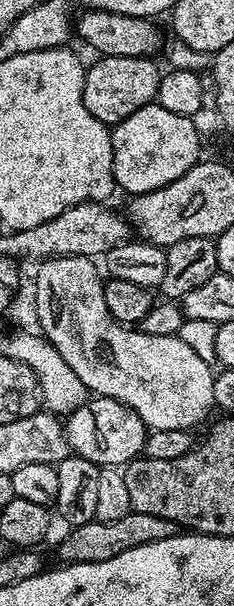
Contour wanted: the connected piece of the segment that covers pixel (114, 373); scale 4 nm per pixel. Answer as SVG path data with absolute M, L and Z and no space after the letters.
M61 255L37 266L39 330L91 394L131 407L149 430L196 428L215 408L213 364L194 353L179 335L150 337L115 320L103 296L105 280L94 264L86 257Z

